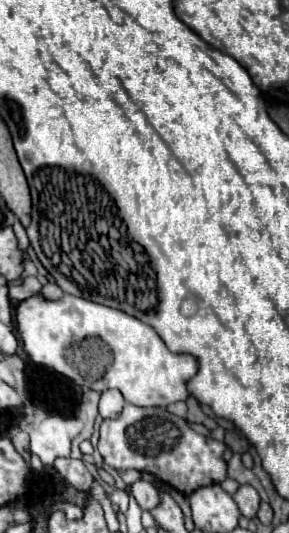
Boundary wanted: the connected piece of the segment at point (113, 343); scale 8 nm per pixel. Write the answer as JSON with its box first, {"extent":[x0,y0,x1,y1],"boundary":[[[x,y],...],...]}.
{"extent":[16,294,198,406],"boundary":[[[42,294],[24,300],[16,310],[16,322],[18,322],[18,334],[24,342],[24,350],[28,352],[30,360],[34,364],[42,364],[46,368],[52,368],[58,374],[60,374],[60,356],[64,356],[64,350],[68,346],[72,346],[76,342],[82,342],[86,338],[88,340],[102,340],[102,342],[96,342],[96,344],[102,344],[100,350],[98,348],[88,350],[88,346],[66,350],[66,358],[74,366],[72,370],[76,370],[74,382],[76,384],[86,384],[88,388],[98,390],[98,392],[104,392],[108,388],[118,388],[122,392],[124,400],[134,404],[134,406],[168,406],[172,402],[186,400],[188,398],[186,384],[198,372],[198,360],[192,354],[174,354],[174,352],[170,352],[164,346],[162,338],[156,334],[156,330],[152,330],[148,324],[140,322],[138,318],[134,318],[134,316],[122,312],[122,310],[108,308],[108,306],[102,306],[102,304],[96,304],[96,302],[88,302],[84,298],[72,298],[70,294],[64,294],[62,300],[58,300],[58,302],[46,300]]]}

